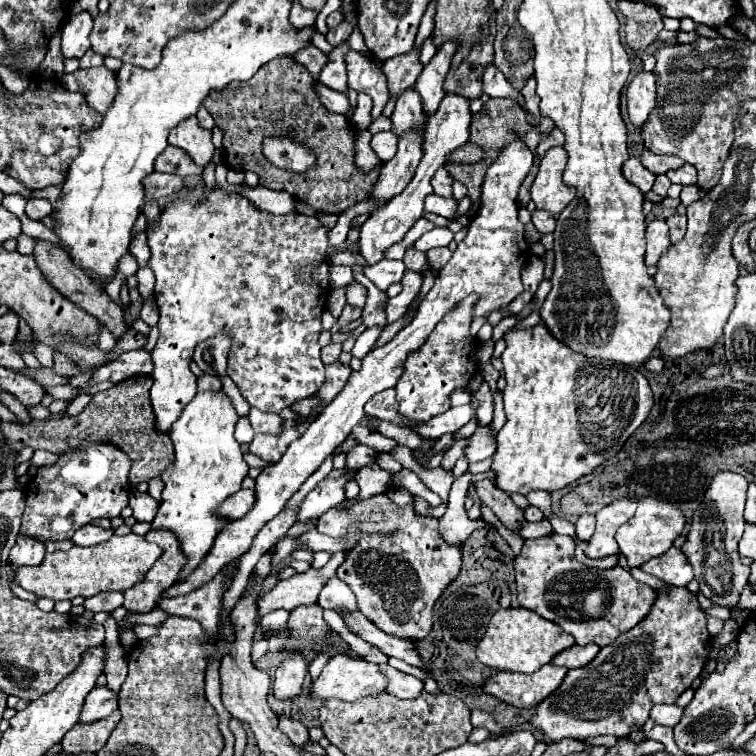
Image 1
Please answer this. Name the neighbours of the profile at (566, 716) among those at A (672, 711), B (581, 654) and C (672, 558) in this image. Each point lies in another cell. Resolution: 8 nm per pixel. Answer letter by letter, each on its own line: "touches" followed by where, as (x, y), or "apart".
A: touches (659, 703)
B: touches (587, 664)
C: touches (675, 585)

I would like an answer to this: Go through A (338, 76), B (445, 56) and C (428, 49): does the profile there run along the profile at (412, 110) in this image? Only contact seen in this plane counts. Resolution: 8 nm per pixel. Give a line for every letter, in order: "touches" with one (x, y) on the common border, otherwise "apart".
A: apart
B: touches (421, 99)
C: apart

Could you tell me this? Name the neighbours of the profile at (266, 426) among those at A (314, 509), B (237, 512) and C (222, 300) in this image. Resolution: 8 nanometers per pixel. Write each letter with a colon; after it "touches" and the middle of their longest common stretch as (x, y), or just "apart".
A: apart
B: apart
C: touches (264, 411)

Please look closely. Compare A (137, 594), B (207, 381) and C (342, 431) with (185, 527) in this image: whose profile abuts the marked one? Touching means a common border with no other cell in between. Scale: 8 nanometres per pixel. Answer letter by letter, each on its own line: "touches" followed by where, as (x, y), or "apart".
A: touches (178, 548)
B: touches (209, 390)
C: touches (206, 555)

